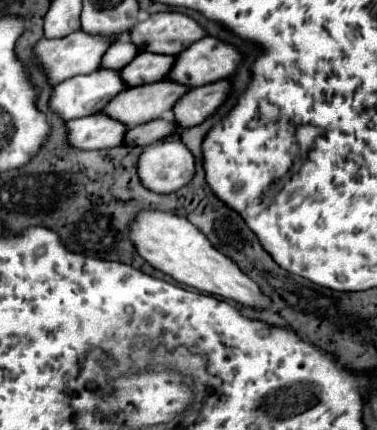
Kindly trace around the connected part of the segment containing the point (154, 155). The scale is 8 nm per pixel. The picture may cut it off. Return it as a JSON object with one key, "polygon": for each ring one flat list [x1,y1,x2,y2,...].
{"polygon":[[155,142,139,158,139,178,159,194,177,192,195,176,195,156,183,142]]}

